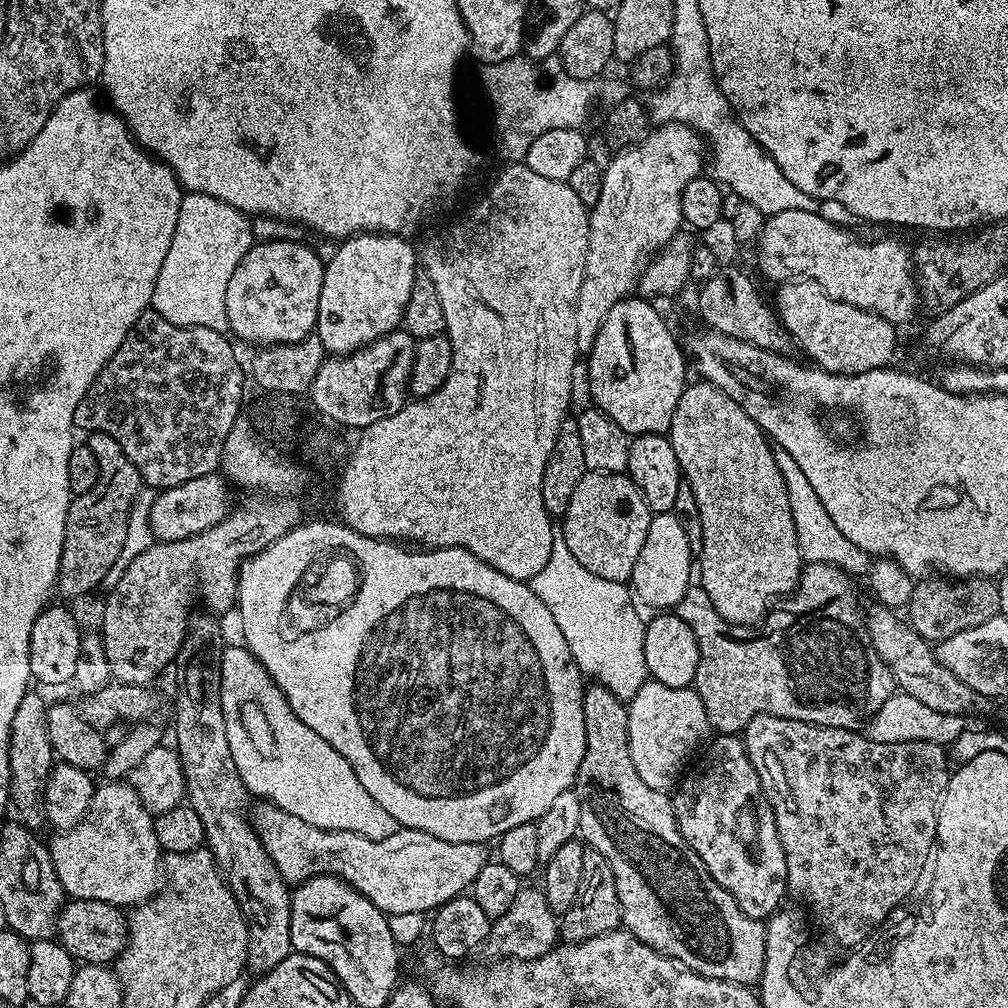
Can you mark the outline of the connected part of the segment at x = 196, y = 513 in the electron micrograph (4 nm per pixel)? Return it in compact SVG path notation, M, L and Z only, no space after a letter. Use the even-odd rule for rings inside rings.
M211 472L202 478L190 478L190 482L182 482L182 486L157 491L148 519L153 537L160 542L181 540L210 530L210 526L218 526L218 522L222 522L233 507L227 487L229 485L223 475Z

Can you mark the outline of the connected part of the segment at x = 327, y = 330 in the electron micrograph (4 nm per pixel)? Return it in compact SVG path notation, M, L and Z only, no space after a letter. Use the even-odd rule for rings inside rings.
M361 232L335 245L336 253L327 257L322 278L322 294L318 294L318 318L314 333L321 339L325 353L347 356L378 338L397 331L404 319L404 307L410 302L410 290L418 271L418 252L411 239L390 236L387 232Z

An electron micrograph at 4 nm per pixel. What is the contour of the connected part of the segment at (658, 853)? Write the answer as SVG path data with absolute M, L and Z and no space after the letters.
M592 682L585 687L582 698L582 718L586 722L586 754L578 766L574 791L581 803L579 835L585 845L598 850L614 870L618 886L620 923L630 935L677 964L689 968L708 980L725 980L745 986L759 985L766 958L765 921L750 918L738 910L738 902L730 898L706 870L702 858L690 850L686 838L678 830L672 796L646 786L634 770L628 741L628 710L606 686Z

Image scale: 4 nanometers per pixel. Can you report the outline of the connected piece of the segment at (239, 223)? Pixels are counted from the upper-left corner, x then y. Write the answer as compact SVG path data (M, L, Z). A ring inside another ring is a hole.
M185 191L170 250L166 250L158 282L154 282L151 311L178 326L206 326L227 333L226 286L234 270L238 270L238 262L252 249L251 223L245 213L210 194Z

